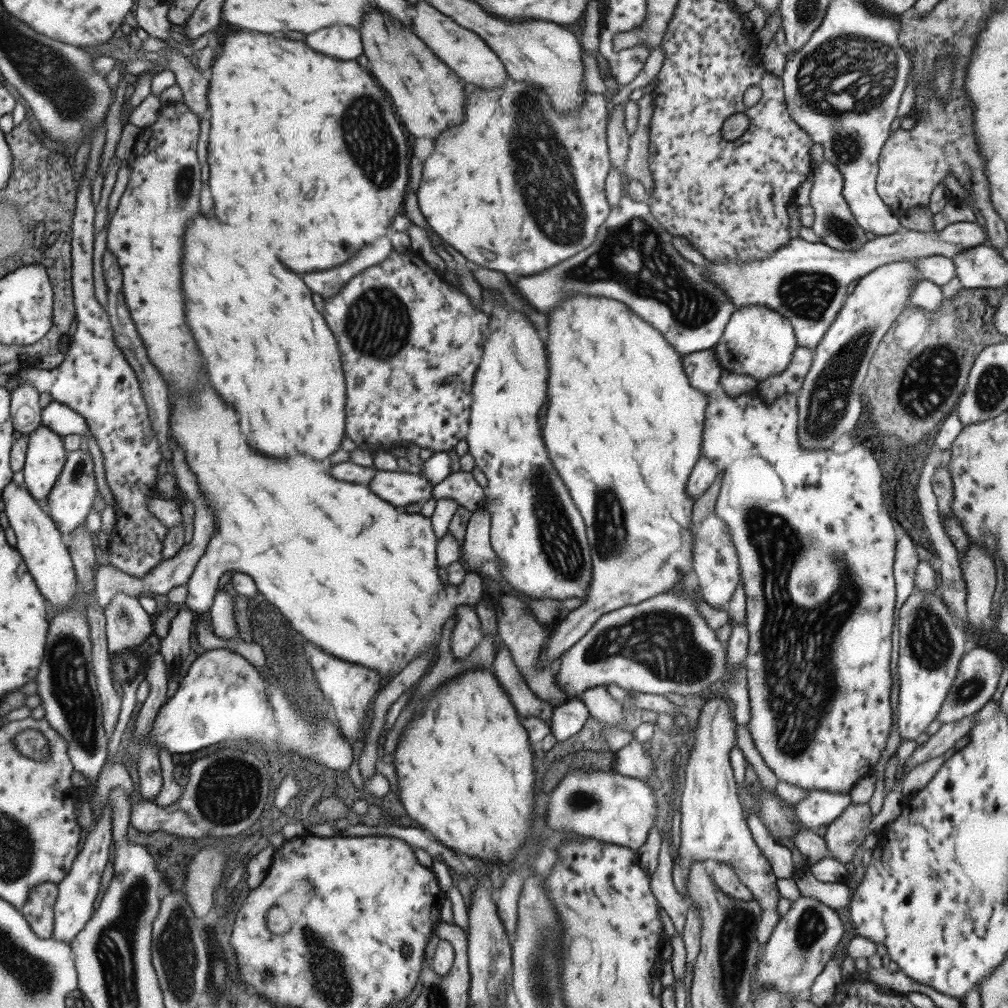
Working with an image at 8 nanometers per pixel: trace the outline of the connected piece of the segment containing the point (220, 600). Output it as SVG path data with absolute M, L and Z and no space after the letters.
M221 588L217 592L215 591L210 611L207 614L213 632L226 641L233 637L239 639L234 625L232 606L231 597Z

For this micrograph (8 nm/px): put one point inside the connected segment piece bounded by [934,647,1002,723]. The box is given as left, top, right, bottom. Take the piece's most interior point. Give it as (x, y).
(978, 670)

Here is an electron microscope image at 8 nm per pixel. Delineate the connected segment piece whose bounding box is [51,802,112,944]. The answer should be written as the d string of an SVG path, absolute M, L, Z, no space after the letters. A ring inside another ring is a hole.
M106 802L100 817L87 834L81 850L71 863L68 873L56 884L58 891L52 906L53 926L51 937L58 939L59 942L70 944L94 912L92 904L99 896L100 876L108 863L109 845L112 844L110 816L110 804Z

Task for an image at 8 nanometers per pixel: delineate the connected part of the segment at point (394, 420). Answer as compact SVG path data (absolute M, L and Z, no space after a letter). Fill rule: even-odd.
M392 250L377 264L365 267L363 272L351 277L337 294L324 298L323 320L327 322L327 328L331 330L333 338L337 343L339 360L342 368L345 385L345 406L344 406L344 436L352 440L358 447L362 444L367 446L387 446L386 449L393 449L396 446L409 446L415 444L419 448L429 448L436 452L448 452L464 438L469 426L469 405L471 400L471 383L478 365L481 349L484 345L486 334L490 331L490 314L479 311L469 305L469 300L460 289L451 287L442 279L441 275L431 267L427 268L421 264L421 260L415 263L410 261L409 256Z

